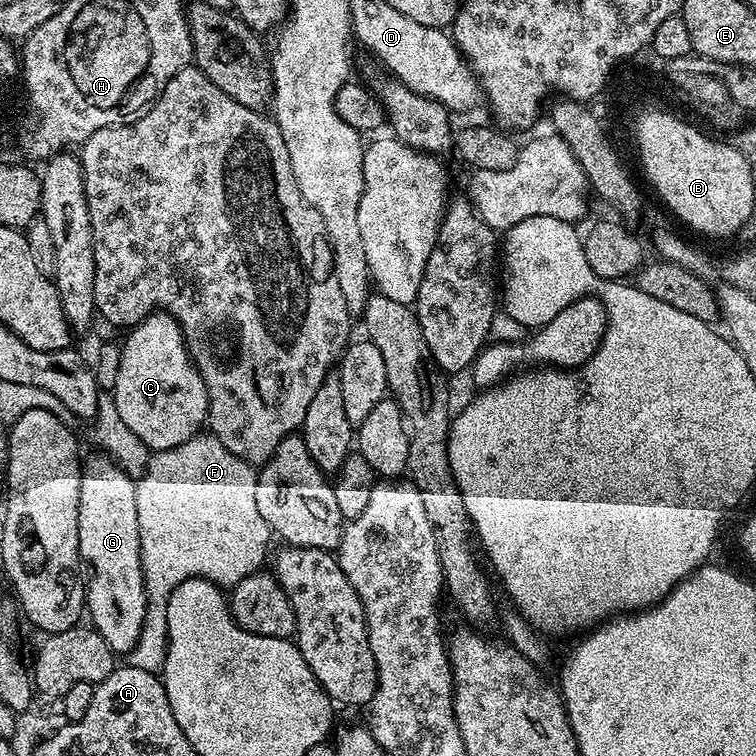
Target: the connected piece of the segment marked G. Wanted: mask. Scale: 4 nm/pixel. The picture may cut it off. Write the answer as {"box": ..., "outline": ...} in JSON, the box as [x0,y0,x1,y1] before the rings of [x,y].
{"box":[78,455,149,654],"outline":[[[97,455],[83,461],[78,490],[78,550],[83,567],[92,571],[86,584],[86,616],[112,652],[127,654],[136,644],[149,606],[138,538],[136,480],[108,455]]]}

